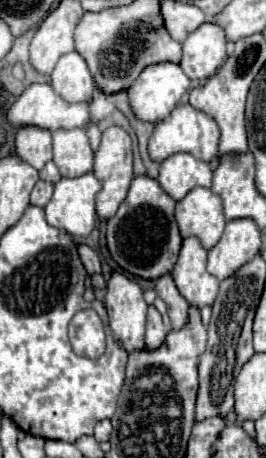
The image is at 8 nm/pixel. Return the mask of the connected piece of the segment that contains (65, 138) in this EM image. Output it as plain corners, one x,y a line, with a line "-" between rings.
83,128
53,132
53,162
61,176
81,176
93,170
93,150

